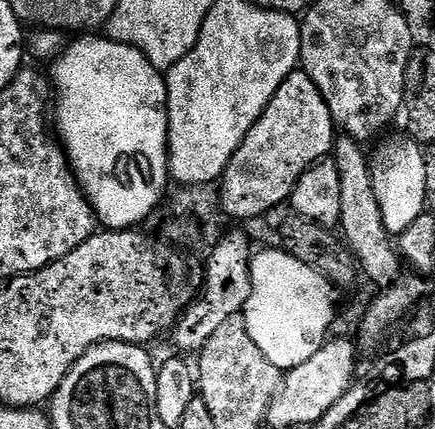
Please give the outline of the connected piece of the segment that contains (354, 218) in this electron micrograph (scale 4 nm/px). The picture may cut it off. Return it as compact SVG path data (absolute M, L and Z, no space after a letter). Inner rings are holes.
M345 134L339 135L335 139L332 159L334 172L336 177L338 176L338 220L342 224L343 239L360 267L361 273L364 276L367 275L378 288L390 287L402 274L402 269L400 269L402 260L391 233L384 226L383 214L381 214L379 202L376 200L376 186L370 169L372 160L367 153L366 156L362 153L362 148L363 145L359 141L353 140L352 137Z

